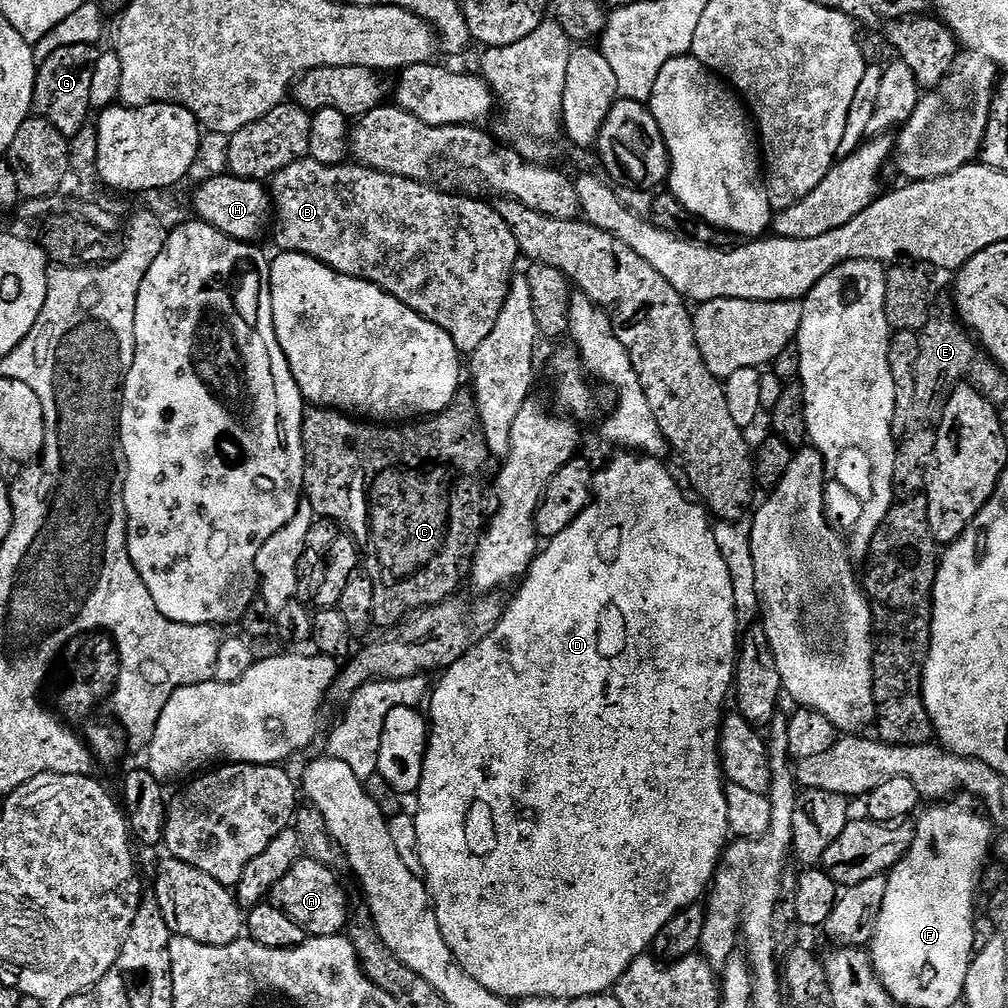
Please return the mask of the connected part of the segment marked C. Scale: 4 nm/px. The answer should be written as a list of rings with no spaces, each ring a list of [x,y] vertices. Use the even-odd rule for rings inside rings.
[[[457,402],[442,410],[431,418],[421,419],[419,422],[408,422],[403,426],[388,426],[383,432],[383,427],[372,422],[359,424],[359,419],[335,410],[319,406],[312,406],[305,411],[302,422],[302,438],[304,439],[304,491],[303,495],[312,504],[312,511],[317,517],[325,520],[342,522],[352,531],[354,539],[360,543],[364,551],[362,556],[363,571],[372,580],[374,602],[372,610],[372,623],[377,629],[387,630],[395,628],[401,623],[402,618],[417,610],[433,608],[435,604],[442,604],[445,600],[453,599],[457,594],[456,587],[465,583],[472,566],[472,557],[476,554],[476,545],[486,527],[486,516],[480,513],[480,499],[484,496],[484,467],[490,461],[488,445],[484,443],[484,435],[480,429],[480,421],[476,419],[476,409],[471,403]]]

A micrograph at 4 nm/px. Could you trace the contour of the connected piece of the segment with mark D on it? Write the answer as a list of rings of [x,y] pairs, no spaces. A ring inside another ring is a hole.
[[[616,454],[616,455],[620,455],[620,456],[616,456],[616,457],[614,457],[614,458],[613,458],[613,460],[612,460],[612,461],[610,461],[610,462],[609,462],[609,464],[608,464],[608,465],[606,465],[606,466],[605,466],[605,468],[604,468],[604,469],[602,469],[602,470],[601,470],[601,472],[600,472],[600,469],[599,469],[599,471],[597,471],[597,472],[596,472],[596,473],[595,473],[595,476],[594,476],[594,479],[593,479],[593,481],[592,481],[592,491],[593,491],[593,493],[594,493],[594,499],[593,499],[593,501],[592,501],[592,503],[591,503],[591,504],[589,504],[589,506],[588,506],[588,508],[587,508],[587,509],[586,509],[586,510],[582,510],[582,514],[578,514],[578,518],[574,518],[574,522],[570,522],[570,526],[566,526],[566,530],[562,530],[562,534],[558,534],[558,535],[557,535],[557,536],[554,536],[554,537],[551,537],[551,539],[549,539],[549,540],[548,540],[548,541],[547,541],[547,543],[545,543],[545,544],[548,544],[548,545],[546,545],[546,546],[545,546],[545,548],[544,548],[544,545],[543,545],[543,548],[542,548],[542,551],[541,551],[541,552],[540,552],[540,553],[539,553],[539,555],[537,555],[537,557],[536,557],[536,559],[535,559],[535,560],[533,560],[533,562],[532,562],[532,564],[531,564],[531,565],[530,565],[530,566],[529,566],[529,568],[528,568],[528,570],[527,570],[527,573],[526,573],[526,575],[525,575],[525,576],[524,576],[524,577],[523,577],[523,580],[522,580],[522,583],[521,583],[521,584],[520,584],[520,585],[519,585],[519,587],[520,587],[520,586],[521,586],[521,588],[520,588],[520,589],[518,589],[518,590],[517,590],[517,592],[516,592],[516,597],[514,597],[514,598],[513,598],[513,600],[512,600],[512,604],[511,604],[511,600],[510,600],[510,603],[509,603],[509,604],[508,604],[508,605],[507,605],[507,607],[505,607],[505,609],[504,609],[504,616],[503,616],[503,617],[502,617],[502,619],[500,619],[500,621],[499,621],[499,622],[498,622],[498,626],[497,626],[497,627],[496,627],[496,629],[494,629],[494,630],[493,630],[493,632],[491,632],[491,634],[489,634],[489,635],[488,635],[488,636],[487,636],[487,637],[486,637],[486,638],[482,638],[482,642],[478,642],[478,643],[477,643],[477,644],[476,644],[476,645],[474,645],[474,647],[472,647],[472,648],[471,648],[471,650],[469,650],[469,651],[468,651],[468,652],[466,652],[466,653],[464,653],[464,656],[463,656],[463,657],[462,657],[462,658],[458,658],[458,662],[454,662],[454,663],[453,663],[453,664],[452,664],[452,665],[451,665],[451,666],[450,666],[450,667],[449,667],[449,668],[447,668],[447,670],[446,670],[446,671],[445,671],[445,672],[444,672],[444,673],[443,673],[443,675],[441,675],[441,676],[440,676],[440,677],[439,677],[439,679],[440,679],[440,678],[441,678],[441,680],[440,680],[440,681],[438,681],[438,682],[437,682],[437,684],[434,684],[434,687],[433,687],[433,688],[432,688],[432,689],[431,689],[431,692],[430,692],[430,704],[431,704],[431,700],[432,700],[432,716],[431,716],[431,712],[430,712],[430,735],[429,735],[429,737],[428,737],[428,749],[427,749],[427,750],[426,750],[426,758],[425,758],[425,759],[424,759],[424,769],[423,769],[423,770],[422,770],[422,782],[421,782],[421,783],[420,783],[420,791],[419,791],[419,793],[418,793],[418,795],[417,795],[417,796],[416,796],[416,797],[415,797],[415,800],[416,800],[416,799],[417,799],[417,800],[416,800],[416,809],[414,809],[414,815],[415,815],[415,818],[416,818],[416,829],[417,829],[417,830],[418,830],[418,850],[419,850],[419,851],[420,851],[420,866],[421,866],[421,869],[422,869],[422,872],[423,872],[423,875],[424,875],[424,876],[425,876],[425,877],[426,877],[426,887],[427,887],[427,889],[428,889],[428,891],[429,891],[429,893],[430,893],[430,895],[431,895],[431,898],[432,898],[432,907],[433,907],[433,909],[434,909],[434,911],[435,911],[435,914],[436,914],[436,921],[437,921],[437,922],[438,922],[438,926],[439,926],[439,927],[440,927],[440,933],[441,933],[441,934],[442,934],[442,938],[443,938],[443,939],[444,939],[444,941],[445,941],[445,942],[446,942],[446,946],[447,946],[447,947],[448,947],[448,948],[449,948],[449,949],[450,949],[450,951],[452,951],[452,959],[453,959],[453,960],[455,960],[455,961],[456,961],[456,965],[457,965],[457,966],[458,966],[458,967],[459,967],[459,968],[460,968],[460,969],[462,969],[462,971],[464,971],[464,973],[465,973],[465,974],[466,974],[466,975],[468,975],[468,976],[469,976],[469,977],[470,977],[470,978],[474,978],[474,982],[478,982],[478,983],[479,983],[479,984],[480,984],[480,985],[481,985],[481,986],[483,986],[483,987],[484,987],[484,988],[485,988],[485,989],[486,989],[486,990],[490,990],[490,991],[491,991],[491,992],[493,992],[493,993],[494,993],[494,995],[495,995],[495,996],[502,996],[502,997],[504,997],[504,999],[505,999],[505,1000],[507,1000],[507,1001],[509,1001],[509,1002],[515,1002],[515,1000],[517,1000],[517,1002],[523,1002],[523,1001],[526,1001],[526,1000],[563,1000],[563,1001],[565,1001],[565,1002],[571,1002],[571,1001],[574,1001],[574,1000],[582,1000],[582,999],[584,999],[584,997],[586,997],[586,996],[598,996],[598,995],[601,995],[601,994],[604,994],[604,993],[607,993],[607,992],[608,992],[608,991],[609,991],[609,990],[612,990],[612,989],[613,989],[613,988],[614,988],[614,987],[615,987],[615,985],[616,985],[616,984],[617,984],[617,983],[618,983],[618,982],[619,982],[619,979],[620,979],[620,978],[622,978],[622,976],[623,976],[623,974],[625,974],[625,972],[626,972],[626,970],[627,970],[627,968],[628,968],[628,967],[630,967],[630,965],[631,965],[631,964],[632,964],[632,963],[634,963],[634,962],[635,962],[635,960],[636,960],[636,959],[638,959],[638,958],[639,958],[639,957],[640,957],[640,956],[642,956],[642,955],[645,955],[645,953],[647,953],[647,952],[648,952],[648,951],[649,951],[649,949],[651,949],[651,947],[652,947],[652,943],[653,943],[653,942],[654,942],[654,938],[655,938],[655,937],[656,937],[656,935],[657,935],[657,934],[658,934],[658,930],[662,930],[662,926],[666,926],[666,922],[670,922],[670,918],[674,918],[674,914],[678,914],[678,913],[679,913],[679,912],[681,912],[681,910],[682,910],[682,909],[684,909],[684,908],[689,908],[689,906],[691,906],[691,905],[692,905],[692,904],[695,904],[695,903],[697,903],[697,901],[699,901],[699,900],[700,900],[700,899],[701,899],[701,897],[703,897],[703,896],[704,896],[704,895],[705,895],[705,893],[707,893],[707,892],[708,892],[708,891],[709,891],[709,887],[710,887],[710,885],[711,885],[711,883],[712,883],[712,881],[713,881],[713,876],[714,876],[714,874],[715,874],[715,872],[716,872],[716,868],[717,868],[717,867],[718,867],[718,866],[719,866],[719,862],[720,862],[720,857],[721,857],[721,856],[722,856],[722,855],[723,855],[723,853],[724,853],[724,852],[725,852],[725,847],[726,847],[726,845],[727,845],[727,844],[728,844],[728,843],[729,843],[729,840],[730,840],[730,829],[729,829],[729,826],[728,826],[728,815],[727,815],[727,814],[726,814],[726,794],[725,794],[725,793],[724,793],[724,786],[725,786],[725,783],[726,783],[726,781],[725,781],[725,778],[724,778],[724,769],[723,769],[723,768],[721,768],[721,766],[720,766],[720,725],[721,725],[721,724],[723,724],[723,722],[724,722],[724,717],[725,717],[725,715],[726,715],[726,707],[725,707],[725,708],[724,708],[724,703],[726,703],[726,702],[727,702],[727,700],[728,700],[728,702],[729,702],[729,700],[730,700],[730,693],[731,693],[731,692],[732,692],[732,691],[733,691],[733,688],[734,688],[734,681],[735,681],[735,679],[736,679],[736,658],[737,658],[737,655],[738,655],[738,633],[739,633],[739,632],[740,632],[740,631],[741,631],[741,628],[742,628],[742,625],[741,625],[741,623],[740,623],[740,621],[739,621],[739,620],[737,620],[737,619],[736,619],[736,607],[735,607],[735,606],[734,606],[734,586],[733,586],[733,585],[732,585],[732,583],[731,583],[731,582],[730,582],[730,570],[726,570],[726,562],[722,562],[722,554],[721,554],[721,553],[720,553],[720,551],[719,551],[719,550],[718,550],[718,542],[714,542],[714,534],[713,534],[713,533],[712,533],[712,529],[713,529],[713,525],[712,525],[712,524],[711,524],[711,523],[709,523],[709,524],[708,524],[708,520],[709,520],[709,521],[710,521],[710,516],[709,516],[709,513],[708,513],[708,512],[707,512],[707,511],[705,511],[705,509],[704,509],[704,508],[703,508],[703,507],[701,507],[701,505],[700,505],[700,504],[699,504],[699,503],[697,503],[697,501],[696,501],[696,500],[695,500],[695,499],[692,499],[692,500],[693,500],[693,501],[692,501],[692,500],[687,500],[687,498],[686,498],[686,497],[684,497],[684,492],[683,492],[683,490],[682,490],[682,489],[680,489],[680,488],[679,488],[679,486],[678,486],[678,485],[676,485],[676,480],[675,480],[675,478],[674,478],[674,477],[672,477],[672,476],[671,476],[671,474],[670,474],[670,473],[668,473],[668,472],[667,472],[667,470],[666,470],[666,469],[664,469],[664,468],[663,468],[663,466],[662,466],[662,465],[660,465],[660,463],[661,463],[661,461],[660,461],[660,460],[659,460],[659,459],[657,459],[657,457],[655,457],[655,456],[646,456],[646,455],[643,455],[643,454]]]

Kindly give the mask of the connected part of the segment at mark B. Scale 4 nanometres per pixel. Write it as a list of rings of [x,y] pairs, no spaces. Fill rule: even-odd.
[[[305,158],[286,166],[270,180],[270,199],[274,205],[274,232],[276,228],[276,244],[280,252],[301,252],[318,262],[322,262],[343,276],[353,276],[359,280],[378,286],[383,292],[388,292],[398,302],[402,302],[410,310],[426,318],[434,326],[438,326],[450,334],[456,349],[462,354],[471,354],[486,342],[490,330],[494,330],[494,322],[498,322],[498,314],[502,314],[502,306],[508,297],[508,286],[517,271],[516,260],[521,259],[520,247],[499,211],[480,200],[471,200],[468,194],[453,194],[448,190],[420,184],[410,178],[402,178],[385,172],[375,172],[372,168],[362,168],[355,162],[343,164],[323,164],[311,158]]]

